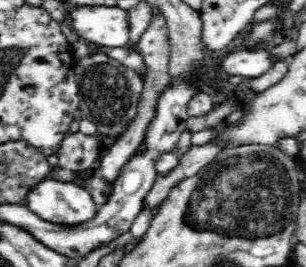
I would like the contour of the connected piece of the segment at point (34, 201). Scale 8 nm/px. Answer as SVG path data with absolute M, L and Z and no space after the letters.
M52 177L32 187L25 201L44 221L68 227L94 219L99 210L84 187Z

